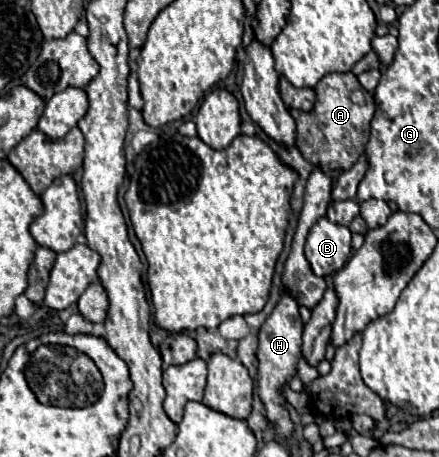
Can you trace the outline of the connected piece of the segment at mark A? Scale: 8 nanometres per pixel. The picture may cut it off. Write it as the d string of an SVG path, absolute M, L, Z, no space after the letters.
M353 72L325 74L315 86L315 94L317 102L311 112L291 110L297 122L295 146L305 160L319 166L323 172L349 170L365 152L365 144L369 138L369 122L375 114L375 100L359 84Z

